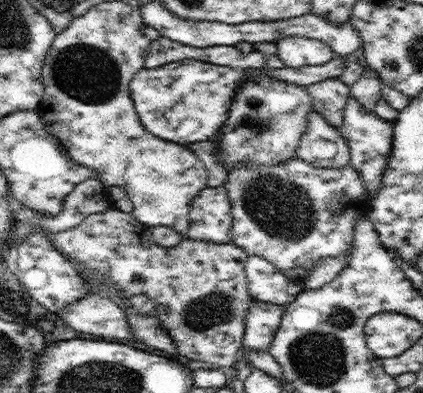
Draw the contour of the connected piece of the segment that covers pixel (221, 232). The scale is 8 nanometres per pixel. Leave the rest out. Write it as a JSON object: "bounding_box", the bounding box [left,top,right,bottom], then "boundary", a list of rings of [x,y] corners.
{"bounding_box":[186,185,233,244],"boundary":[[[223,185],[202,189],[192,200],[186,237],[220,244],[230,243],[233,228],[231,209]]]}

